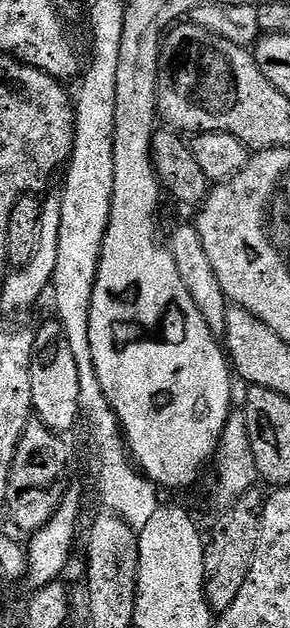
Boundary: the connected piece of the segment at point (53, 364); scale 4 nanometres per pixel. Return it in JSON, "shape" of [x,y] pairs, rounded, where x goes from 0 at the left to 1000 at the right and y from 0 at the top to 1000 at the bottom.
{"shape":[[[176,510],[148,516],[117,532],[117,553],[103,568],[103,610],[110,611],[110,653],[124,666],[190,688],[241,685],[255,670],[272,670],[276,602],[262,592],[262,573],[234,554],[234,541],[214,516]]]}

